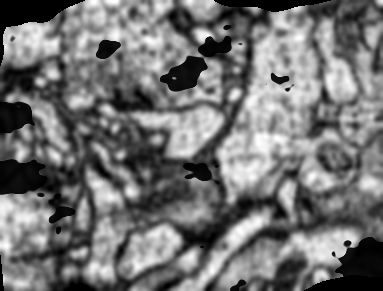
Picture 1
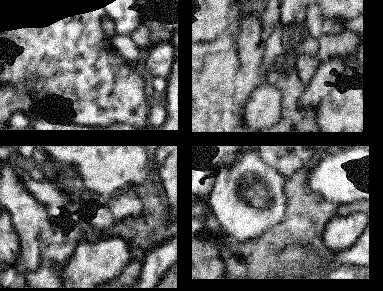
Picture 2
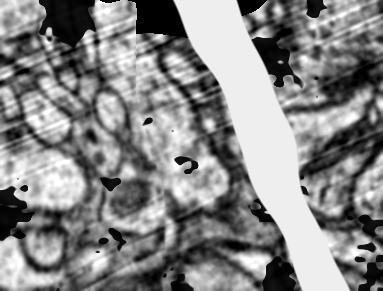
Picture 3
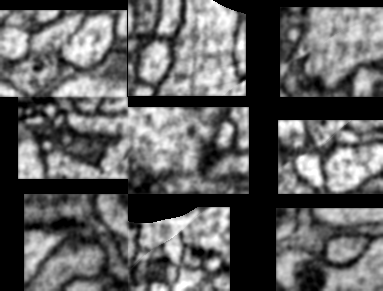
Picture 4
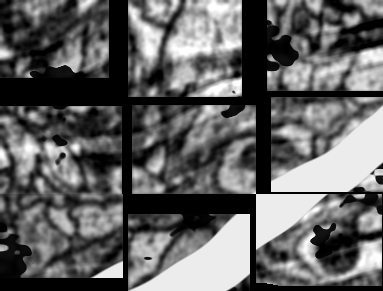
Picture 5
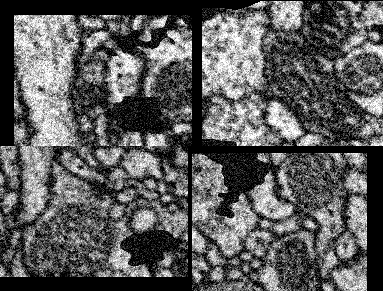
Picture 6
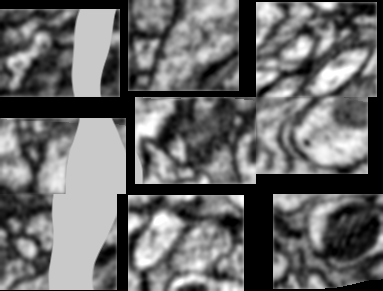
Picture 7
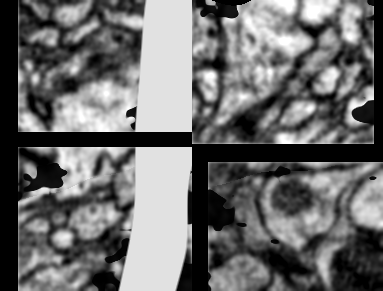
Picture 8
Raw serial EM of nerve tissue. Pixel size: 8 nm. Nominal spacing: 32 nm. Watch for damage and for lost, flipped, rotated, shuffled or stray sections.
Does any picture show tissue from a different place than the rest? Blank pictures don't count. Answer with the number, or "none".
6

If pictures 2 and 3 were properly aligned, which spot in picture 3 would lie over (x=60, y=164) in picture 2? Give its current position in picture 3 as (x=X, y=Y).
(x=348, y=133)

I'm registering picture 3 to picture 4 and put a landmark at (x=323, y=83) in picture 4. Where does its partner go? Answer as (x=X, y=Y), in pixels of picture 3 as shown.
(x=210, y=200)

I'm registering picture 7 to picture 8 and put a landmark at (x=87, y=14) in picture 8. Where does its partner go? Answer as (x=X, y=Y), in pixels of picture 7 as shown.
(x=30, y=37)

